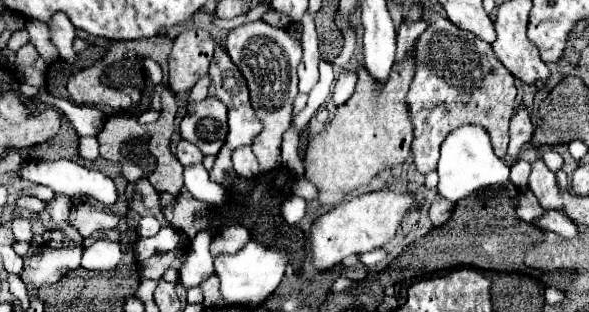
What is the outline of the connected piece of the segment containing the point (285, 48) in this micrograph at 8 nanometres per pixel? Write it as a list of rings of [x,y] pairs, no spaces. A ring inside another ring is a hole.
[[[255,21],[231,29],[225,39],[225,49],[247,79],[253,109],[265,125],[251,147],[259,159],[261,171],[269,171],[281,163],[281,139],[293,119],[293,99],[297,95],[297,65],[301,63],[303,55],[301,43],[293,39],[285,29],[271,27],[265,21]]]

